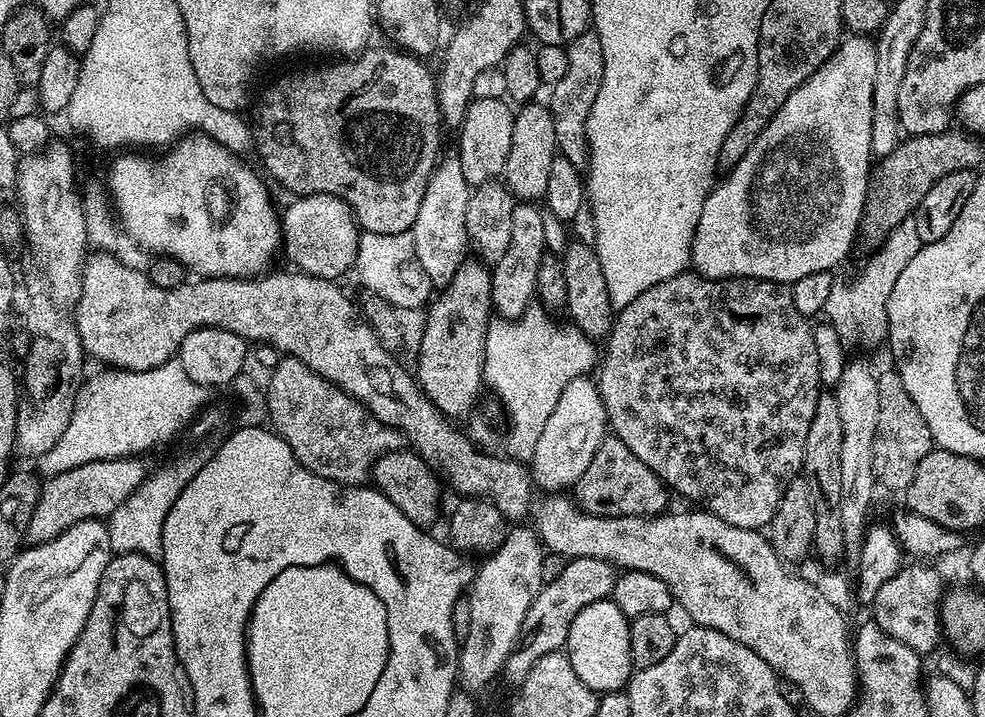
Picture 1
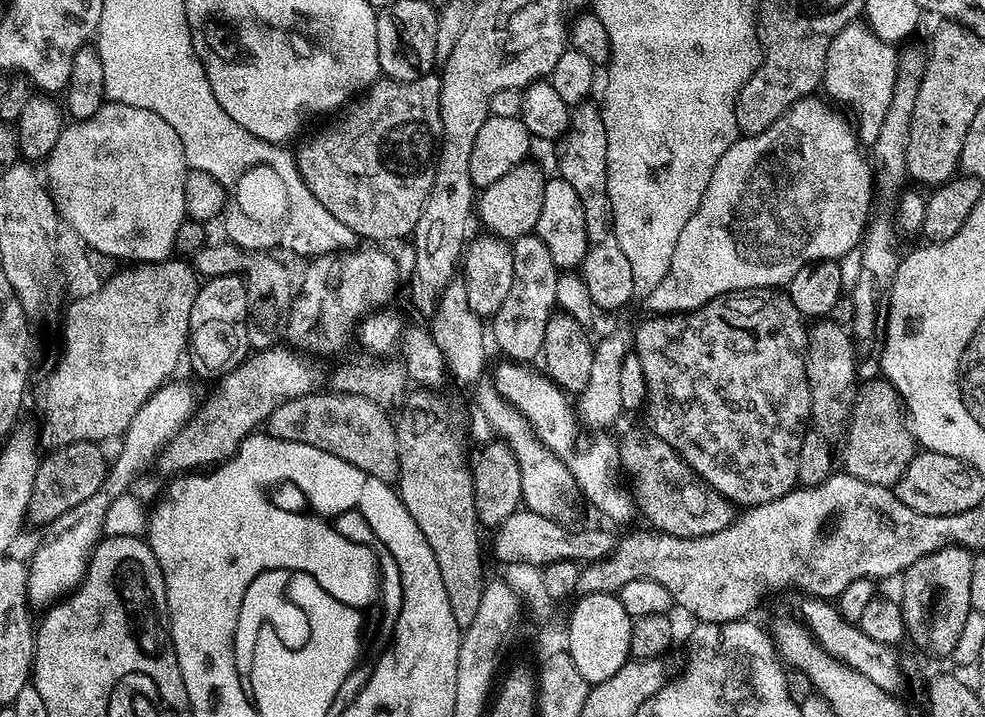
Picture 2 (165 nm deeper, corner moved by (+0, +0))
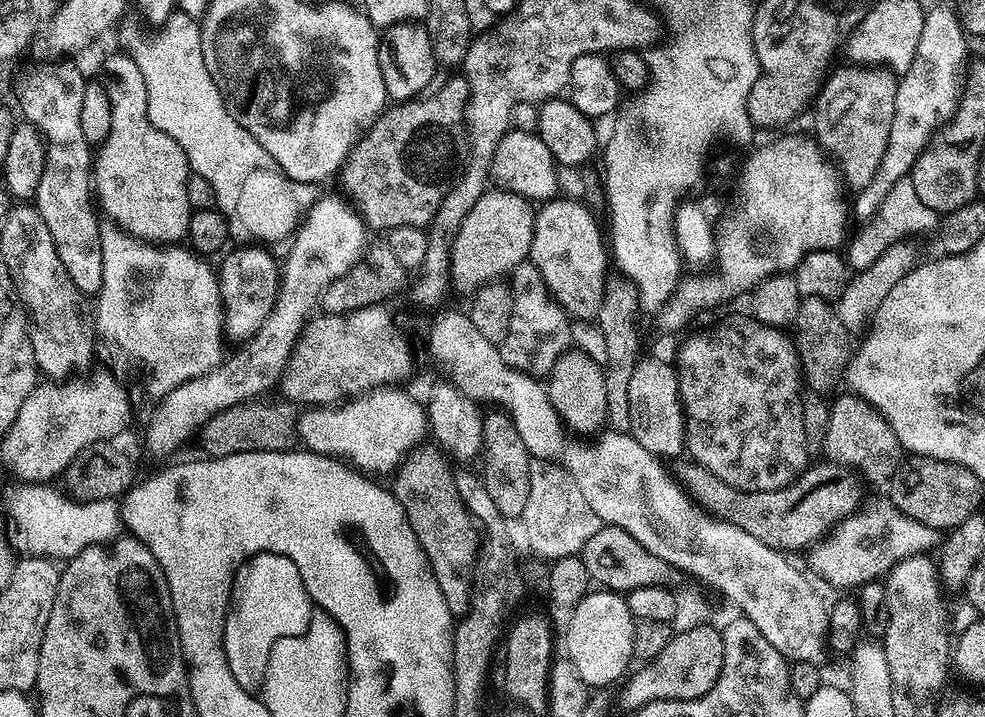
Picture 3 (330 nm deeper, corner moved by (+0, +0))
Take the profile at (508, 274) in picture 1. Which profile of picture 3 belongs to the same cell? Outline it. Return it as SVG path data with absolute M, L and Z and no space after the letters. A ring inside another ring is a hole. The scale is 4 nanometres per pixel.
M531 262L519 264L512 271L510 287L514 298L514 314L510 318L510 334L499 345L502 358L510 367L527 376L547 377L561 355L573 347L572 324L564 308L548 292L542 274Z

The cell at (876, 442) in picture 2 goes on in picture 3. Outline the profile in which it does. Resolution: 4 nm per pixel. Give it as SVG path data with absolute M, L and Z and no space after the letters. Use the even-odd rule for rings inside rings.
M855 394L840 396L830 404L830 422L822 447L829 461L834 464L847 464L853 470L862 470L869 481L880 484L891 481L902 463L902 449L890 422L882 418L876 408L872 408Z

